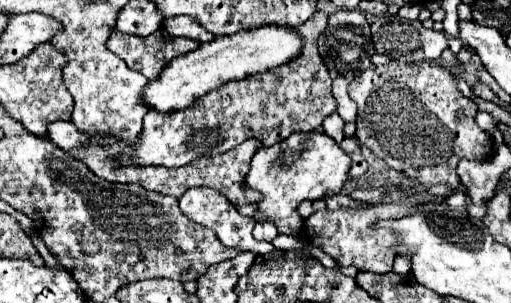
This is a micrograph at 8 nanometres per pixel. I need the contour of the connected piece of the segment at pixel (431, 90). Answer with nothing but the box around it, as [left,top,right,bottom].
[349,62,493,196]

